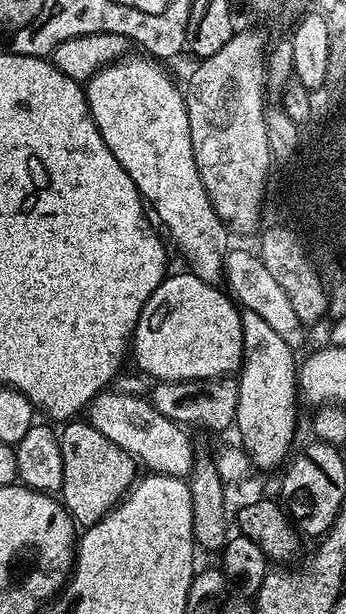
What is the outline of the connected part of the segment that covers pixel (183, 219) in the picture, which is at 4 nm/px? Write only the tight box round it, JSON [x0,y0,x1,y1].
[85,54,230,286]

